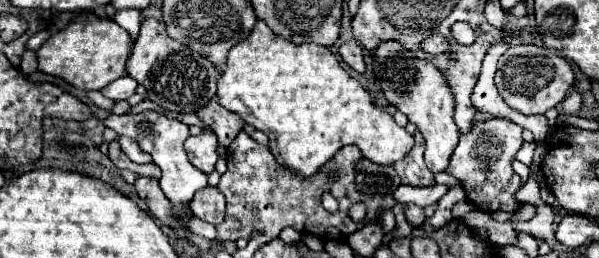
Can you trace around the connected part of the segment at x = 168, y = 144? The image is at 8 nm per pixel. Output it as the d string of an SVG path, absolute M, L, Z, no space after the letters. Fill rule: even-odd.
M145 110L133 116L131 114L125 114L125 116L109 114L103 120L103 124L107 128L113 128L119 136L127 136L135 140L141 150L153 156L153 162L163 170L163 176L159 180L161 190L173 202L173 214L177 214L177 218L181 220L181 204L189 202L197 190L207 188L207 176L201 170L197 170L193 164L189 164L187 154L183 150L183 142L189 138L189 126L177 118L167 118L165 114L155 112L155 110Z

